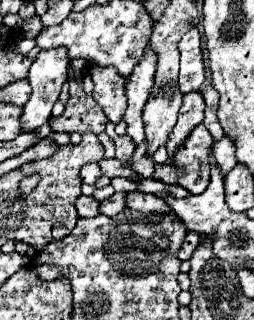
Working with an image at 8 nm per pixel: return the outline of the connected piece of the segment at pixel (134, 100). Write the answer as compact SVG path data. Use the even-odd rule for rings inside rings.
M147 46L147 52L141 60L141 64L137 64L137 68L133 70L133 76L129 76L127 80L127 110L125 110L125 116L123 120L127 122L127 136L135 142L135 146L143 144L145 142L145 134L143 134L143 120L141 120L141 112L143 112L143 106L149 98L149 88L153 86L153 68L157 64L157 56L153 56L153 52L149 52L149 46Z

